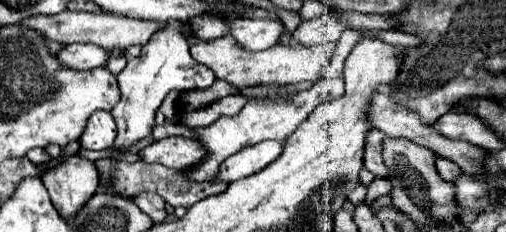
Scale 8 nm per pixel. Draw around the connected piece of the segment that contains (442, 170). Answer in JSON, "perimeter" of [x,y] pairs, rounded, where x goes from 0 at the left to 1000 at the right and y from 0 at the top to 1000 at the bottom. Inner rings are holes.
{"perimeter":[[[864,672],[864,690],[860,690],[860,724],[864,724],[864,750],[883,784],[895,776],[895,759],[903,759],[903,741],[911,741],[899,698],[891,698],[883,681],[872,681],[872,672]]]}

